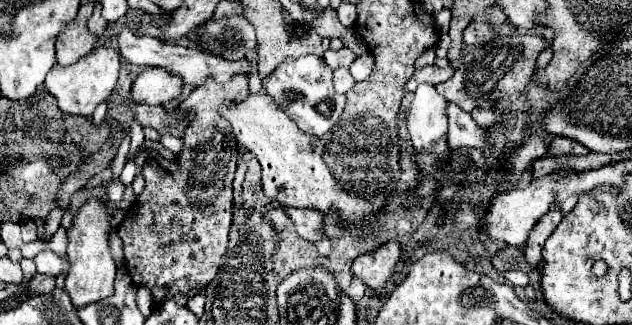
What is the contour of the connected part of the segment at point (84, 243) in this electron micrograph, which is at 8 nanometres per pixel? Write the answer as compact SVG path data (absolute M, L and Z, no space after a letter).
M90 200L86 206L80 208L78 216L74 216L74 226L68 230L70 270L66 274L66 292L76 308L84 308L114 294L116 264L108 250L108 232L112 230L108 220L110 214L106 214L104 202Z

